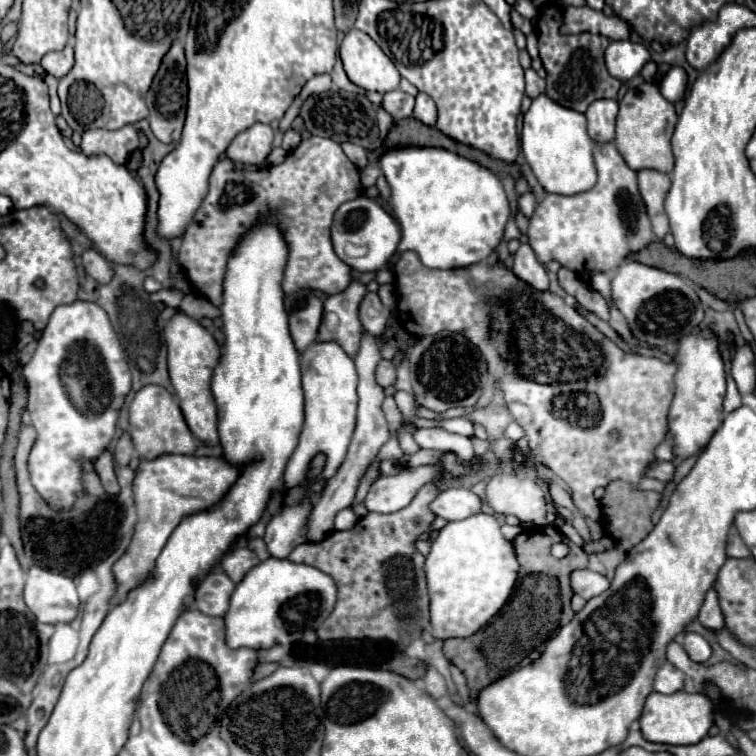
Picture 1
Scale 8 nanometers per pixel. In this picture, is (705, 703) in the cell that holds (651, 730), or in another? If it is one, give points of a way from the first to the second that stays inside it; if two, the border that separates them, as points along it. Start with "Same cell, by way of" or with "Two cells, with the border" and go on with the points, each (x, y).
Same cell, by way of (659, 736), (681, 718)

